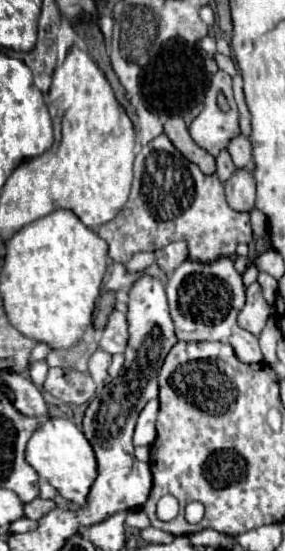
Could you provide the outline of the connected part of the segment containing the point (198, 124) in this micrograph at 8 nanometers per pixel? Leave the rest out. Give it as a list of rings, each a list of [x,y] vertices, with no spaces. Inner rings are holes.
[[[218,70],[212,78],[212,84],[206,92],[204,98],[204,110],[200,112],[200,116],[190,124],[190,134],[192,140],[208,150],[212,156],[216,156],[222,148],[228,146],[228,142],[232,140],[232,134],[236,134],[238,128],[238,106],[234,102],[232,96],[232,78]],[[218,92],[222,92],[230,104],[228,112],[220,112],[216,106],[216,96]]]

